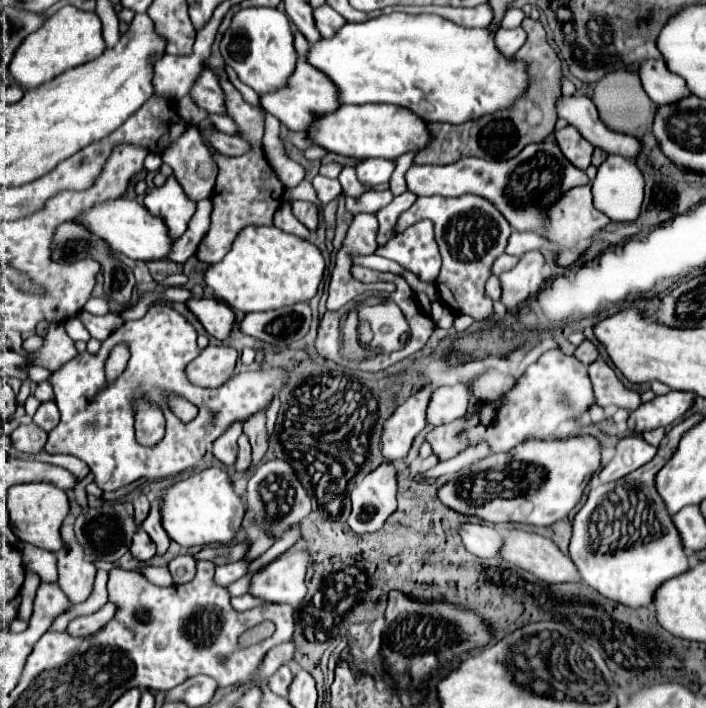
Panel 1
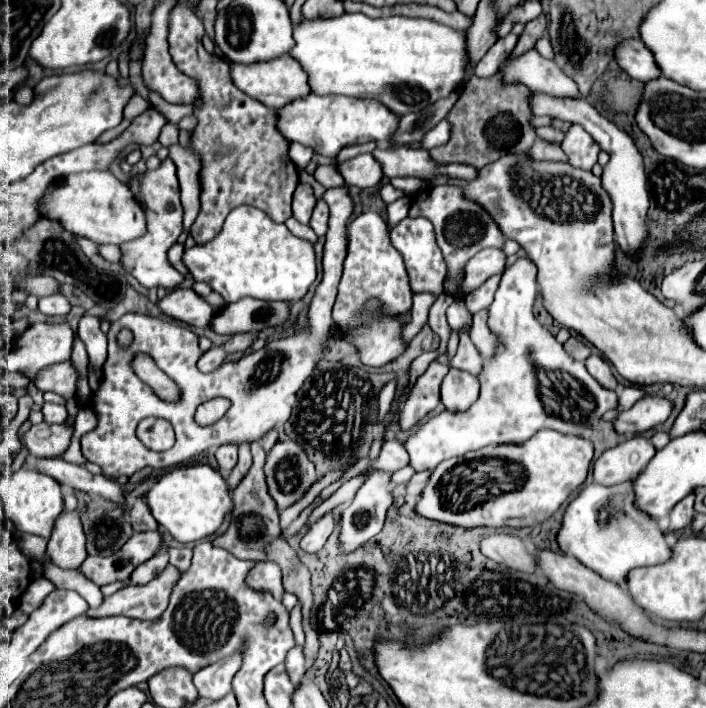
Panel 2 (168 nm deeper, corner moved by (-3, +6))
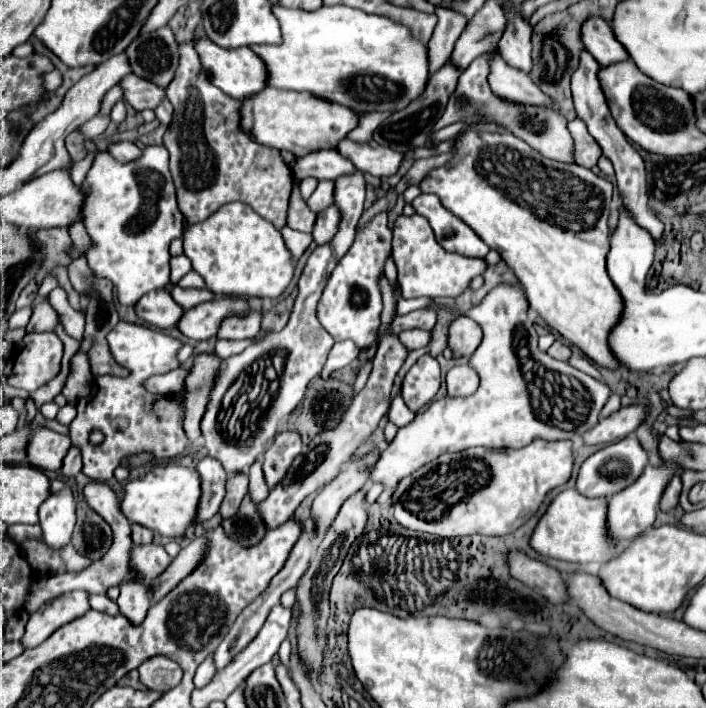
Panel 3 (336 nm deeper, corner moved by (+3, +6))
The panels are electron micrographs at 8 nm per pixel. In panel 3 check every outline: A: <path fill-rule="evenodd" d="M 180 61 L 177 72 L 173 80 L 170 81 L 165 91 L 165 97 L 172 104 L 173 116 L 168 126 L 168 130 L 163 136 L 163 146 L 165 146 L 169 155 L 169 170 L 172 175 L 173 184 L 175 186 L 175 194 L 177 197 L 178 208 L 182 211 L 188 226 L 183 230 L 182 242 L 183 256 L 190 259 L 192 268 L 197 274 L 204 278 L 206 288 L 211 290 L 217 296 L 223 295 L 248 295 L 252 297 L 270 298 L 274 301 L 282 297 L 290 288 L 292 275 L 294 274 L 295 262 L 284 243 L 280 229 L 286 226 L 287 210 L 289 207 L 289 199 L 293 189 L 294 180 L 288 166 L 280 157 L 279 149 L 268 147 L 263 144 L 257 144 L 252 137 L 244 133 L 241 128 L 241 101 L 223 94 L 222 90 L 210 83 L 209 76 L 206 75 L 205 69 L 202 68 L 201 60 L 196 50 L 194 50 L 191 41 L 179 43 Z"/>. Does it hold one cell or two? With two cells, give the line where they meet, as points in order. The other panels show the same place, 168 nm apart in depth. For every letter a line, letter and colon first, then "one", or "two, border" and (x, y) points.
A: two, border (188, 224), (201, 221), (228, 201), (238, 200), (247, 203), (278, 231)

